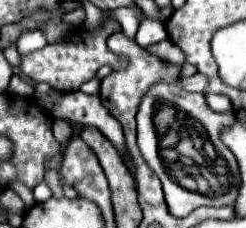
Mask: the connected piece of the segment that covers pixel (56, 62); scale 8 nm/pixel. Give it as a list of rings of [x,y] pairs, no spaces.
[[[105,23],[99,31],[95,33],[83,33],[83,31],[75,31],[75,37],[73,41],[67,41],[65,45],[47,45],[39,51],[33,51],[25,57],[21,57],[21,71],[29,77],[29,79],[35,79],[37,83],[39,81],[45,81],[49,83],[53,89],[61,91],[61,93],[69,93],[69,91],[77,91],[81,83],[89,81],[97,69],[101,65],[111,65],[113,69],[123,69],[127,65],[127,59],[125,57],[117,57],[113,55],[105,41],[109,35],[113,35],[115,31],[119,31],[119,25],[117,23]]]

